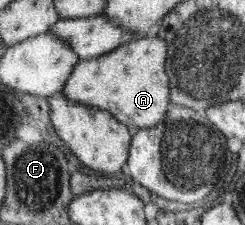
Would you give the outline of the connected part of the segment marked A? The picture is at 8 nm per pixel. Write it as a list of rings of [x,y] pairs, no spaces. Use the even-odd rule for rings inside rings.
[[[159,37],[136,38],[114,51],[78,61],[63,88],[64,96],[70,102],[110,112],[131,131],[155,127],[172,106],[166,60],[167,45],[164,40]]]

